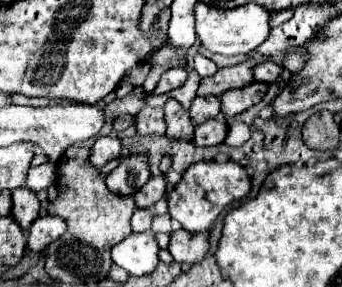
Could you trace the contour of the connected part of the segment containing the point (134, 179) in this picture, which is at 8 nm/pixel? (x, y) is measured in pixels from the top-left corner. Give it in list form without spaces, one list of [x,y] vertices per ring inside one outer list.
[[[131,153],[127,157],[121,157],[119,165],[105,179],[109,191],[113,191],[117,195],[137,193],[151,177],[147,161],[149,159],[143,153]]]

